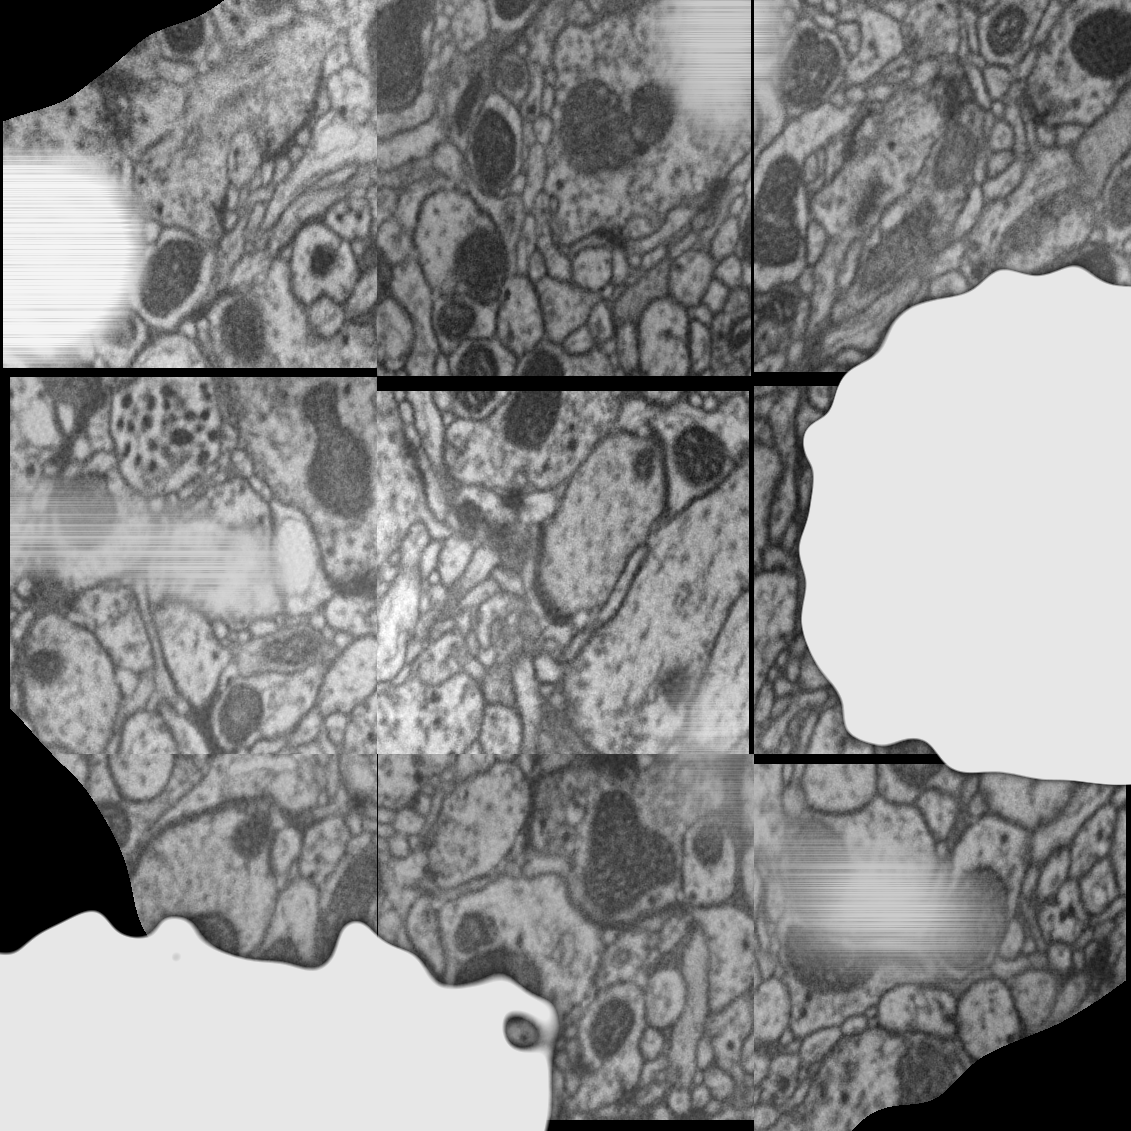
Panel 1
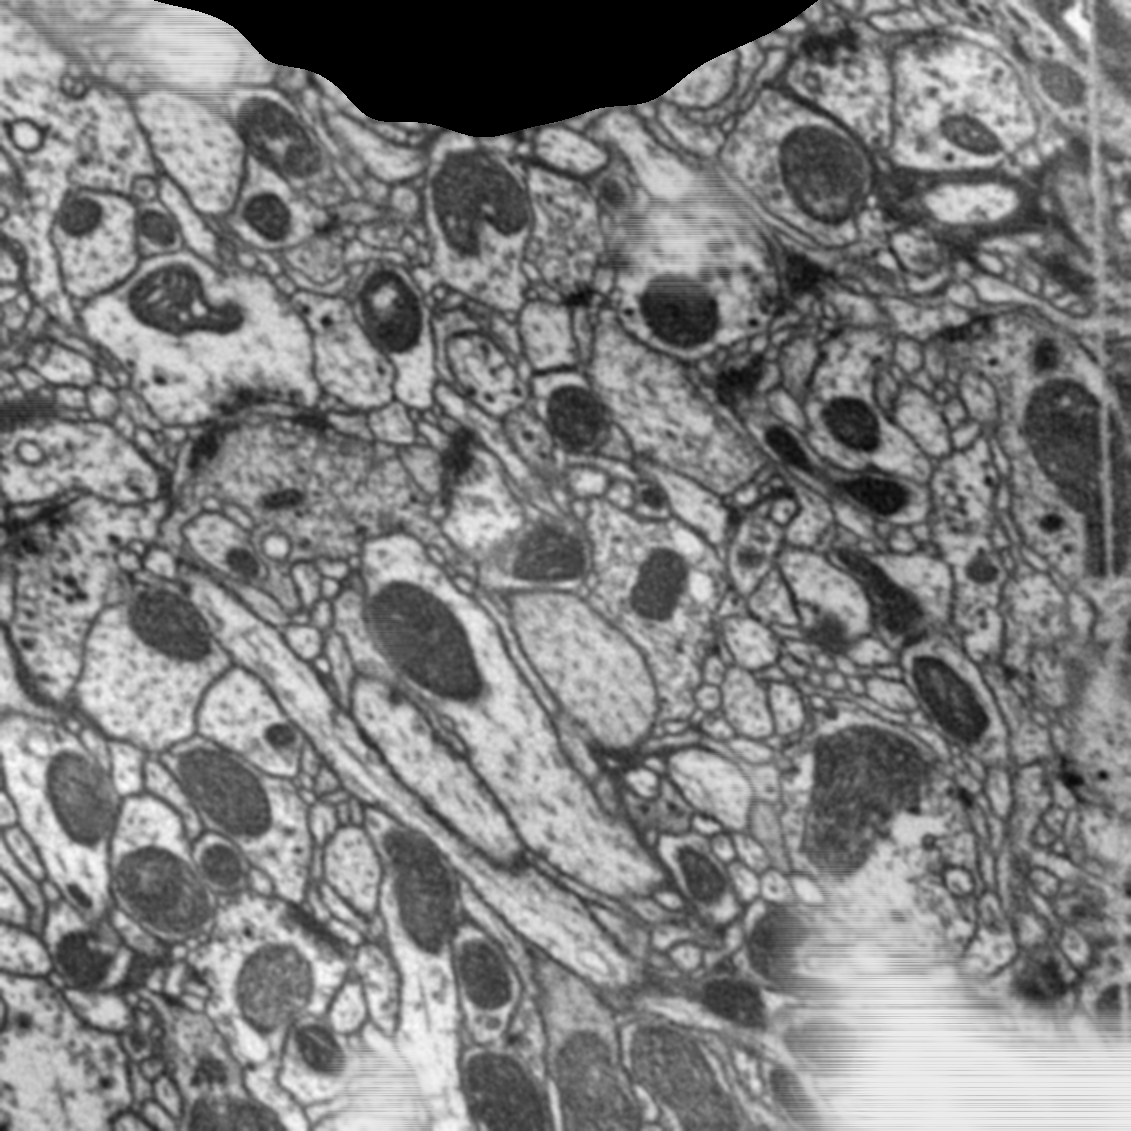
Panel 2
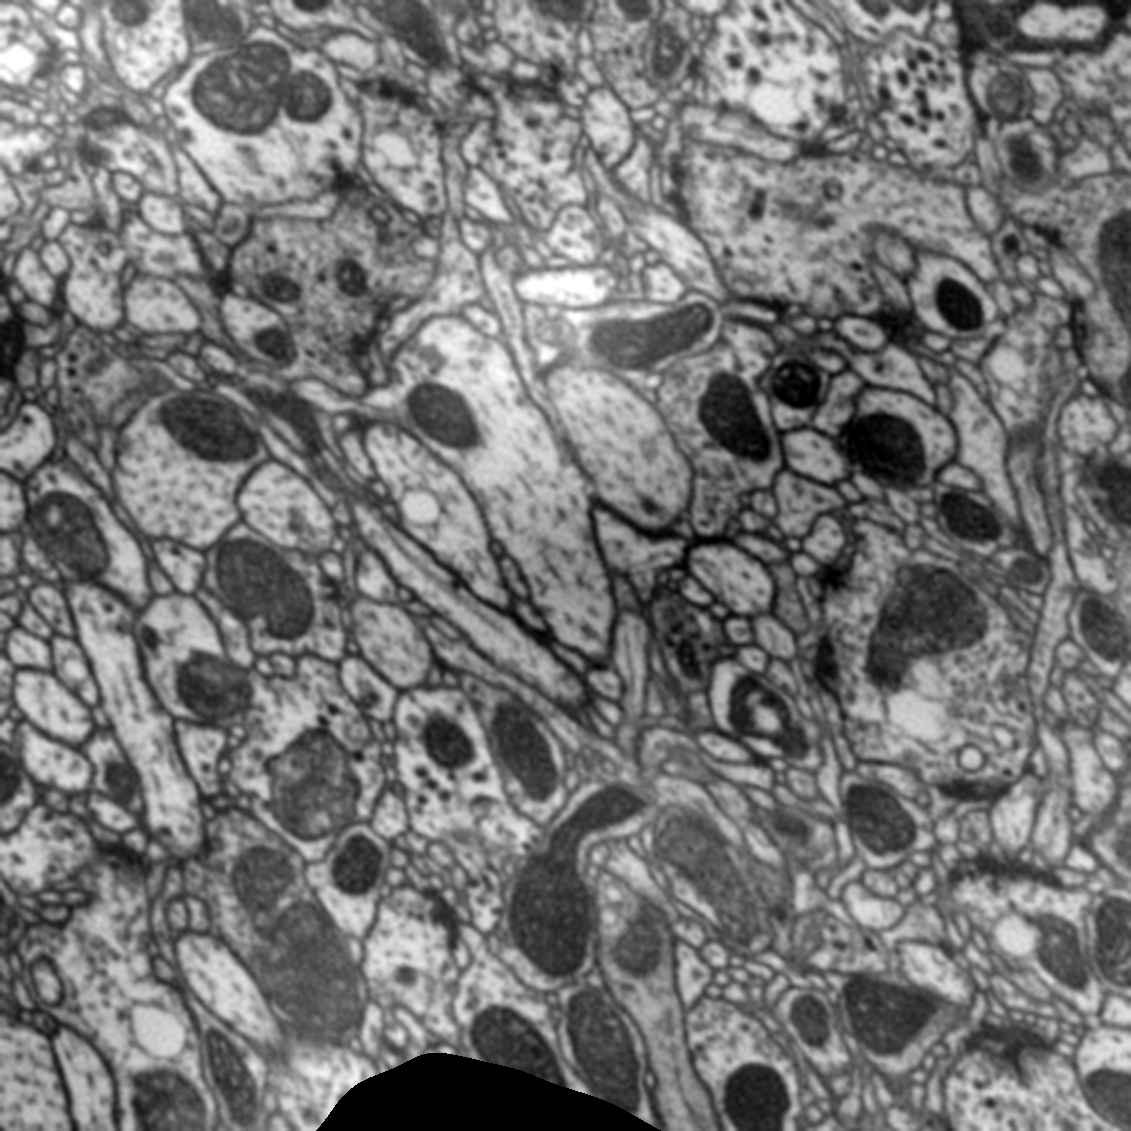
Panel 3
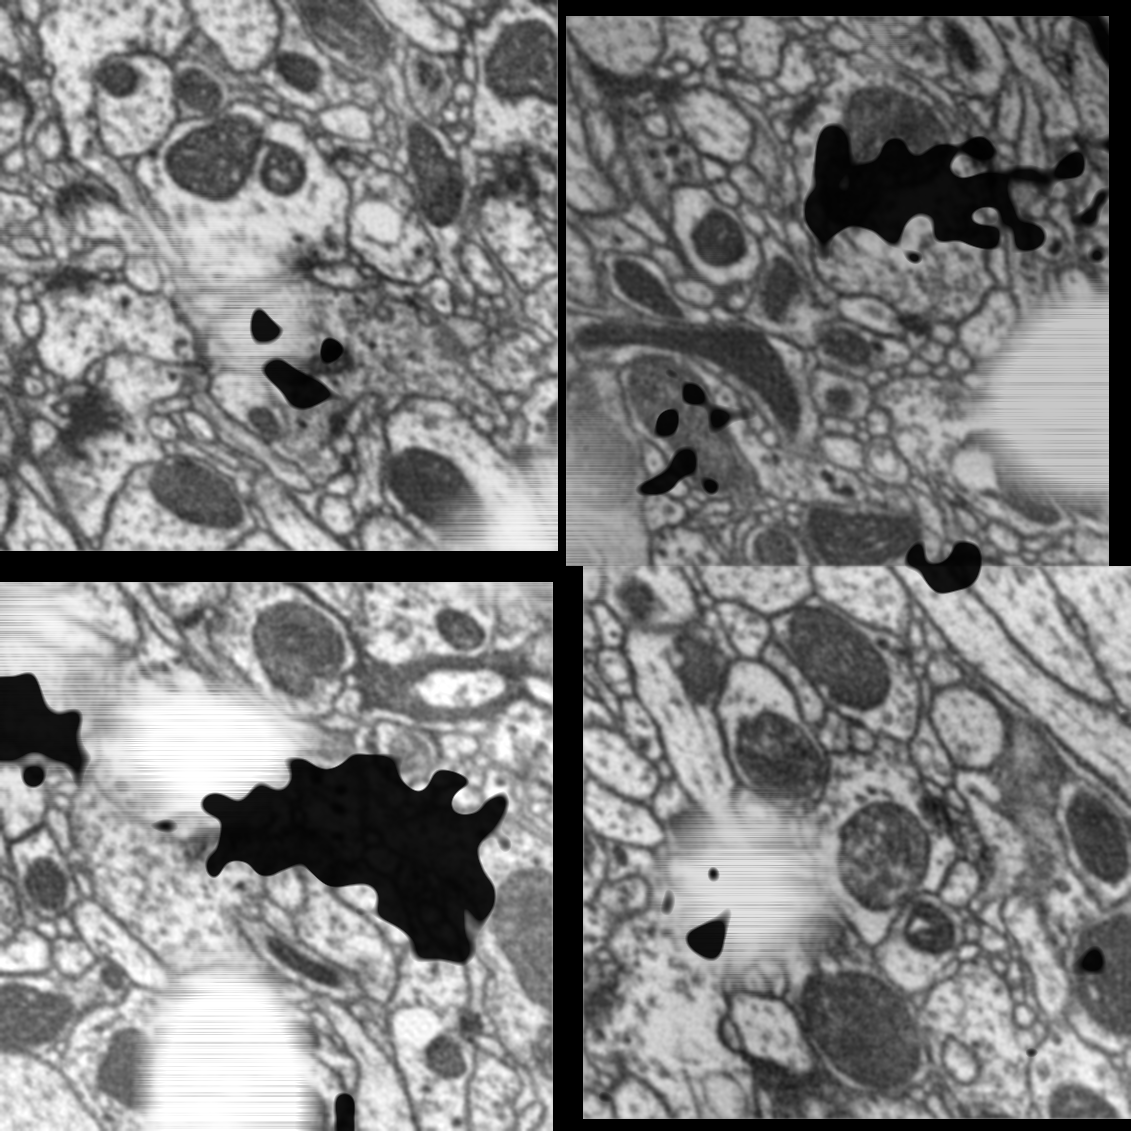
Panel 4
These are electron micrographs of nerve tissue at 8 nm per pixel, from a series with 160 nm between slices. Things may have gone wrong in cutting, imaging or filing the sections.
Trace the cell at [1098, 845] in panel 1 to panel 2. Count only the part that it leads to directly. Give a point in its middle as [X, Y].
[17, 840]

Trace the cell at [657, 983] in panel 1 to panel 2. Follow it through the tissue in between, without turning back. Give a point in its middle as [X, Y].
[103, 404]

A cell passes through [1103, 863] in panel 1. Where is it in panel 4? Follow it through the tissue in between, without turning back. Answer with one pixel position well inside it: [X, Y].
[589, 711]

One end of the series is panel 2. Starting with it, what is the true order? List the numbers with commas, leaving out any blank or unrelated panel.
2, 4, 3, 1

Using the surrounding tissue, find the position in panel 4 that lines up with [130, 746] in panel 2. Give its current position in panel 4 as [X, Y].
[746, 608]

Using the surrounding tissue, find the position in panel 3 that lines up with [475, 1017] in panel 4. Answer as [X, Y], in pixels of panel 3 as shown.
[1065, 351]

